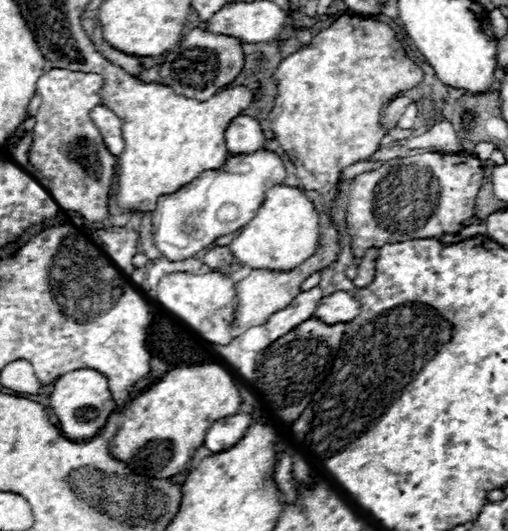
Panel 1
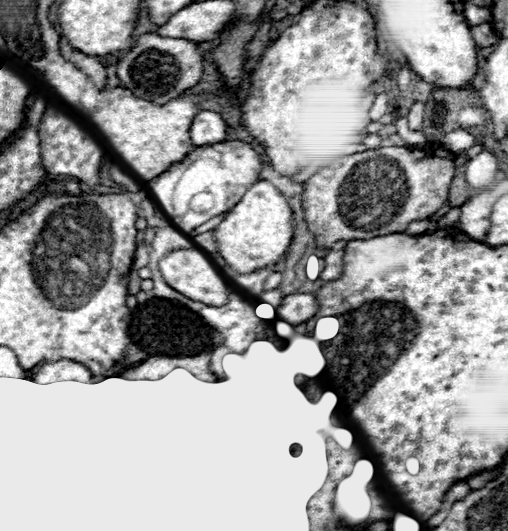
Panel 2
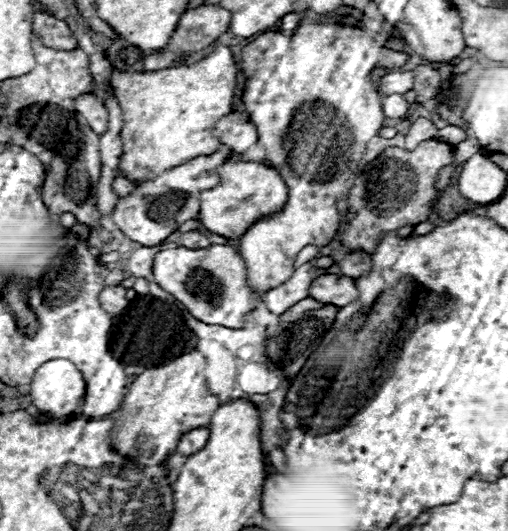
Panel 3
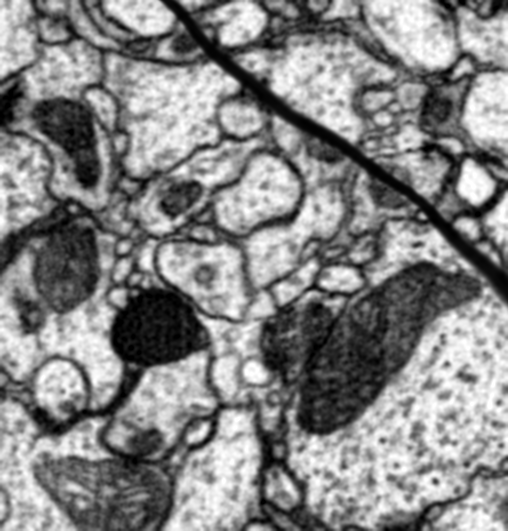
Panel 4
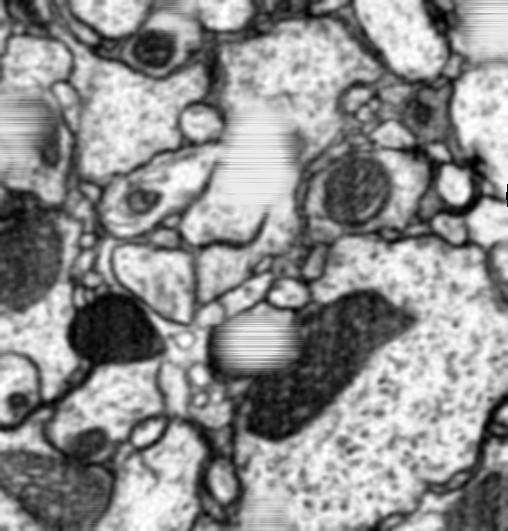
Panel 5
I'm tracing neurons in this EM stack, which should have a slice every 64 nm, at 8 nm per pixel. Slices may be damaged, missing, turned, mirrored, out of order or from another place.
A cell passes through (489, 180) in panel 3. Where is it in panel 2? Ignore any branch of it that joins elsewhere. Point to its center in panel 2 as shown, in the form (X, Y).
(481, 171)

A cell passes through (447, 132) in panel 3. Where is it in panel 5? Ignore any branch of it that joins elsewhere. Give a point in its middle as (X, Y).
(437, 153)

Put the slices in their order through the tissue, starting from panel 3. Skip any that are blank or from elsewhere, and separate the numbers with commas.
3, 4, 5, 1, 2

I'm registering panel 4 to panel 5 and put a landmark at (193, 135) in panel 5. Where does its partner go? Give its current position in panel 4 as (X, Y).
(231, 127)

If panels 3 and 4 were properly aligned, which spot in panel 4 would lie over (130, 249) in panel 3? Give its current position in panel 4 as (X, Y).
(137, 242)

